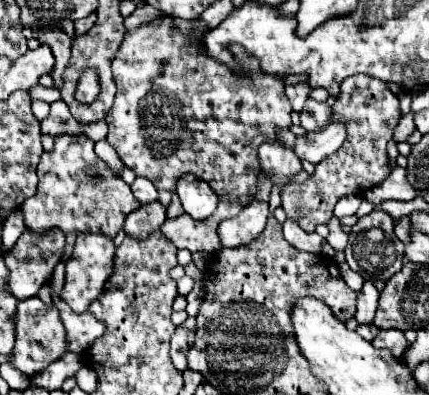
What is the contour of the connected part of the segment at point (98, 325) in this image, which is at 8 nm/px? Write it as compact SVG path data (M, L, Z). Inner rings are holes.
M53 296L53 302L59 310L59 318L67 332L67 352L83 352L95 338L103 336L103 322L95 322L95 316L91 312L75 314L61 296Z

